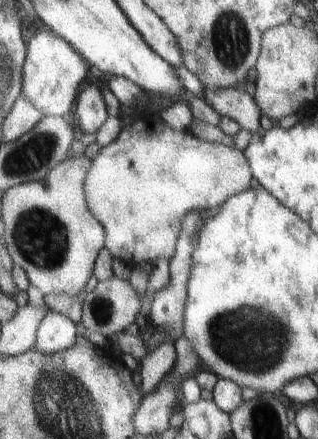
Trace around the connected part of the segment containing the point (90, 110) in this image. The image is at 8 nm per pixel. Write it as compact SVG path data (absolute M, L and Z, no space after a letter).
M86 86L77 100L76 118L79 128L84 134L100 135L104 123L111 115L102 90L96 86Z

